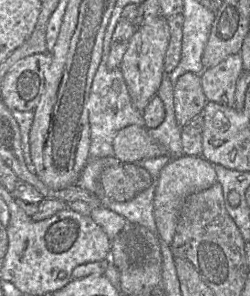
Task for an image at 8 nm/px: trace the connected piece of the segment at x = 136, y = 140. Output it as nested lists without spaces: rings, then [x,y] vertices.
[[[129,125],[113,138],[114,157],[121,162],[136,162],[167,154],[144,126]]]

